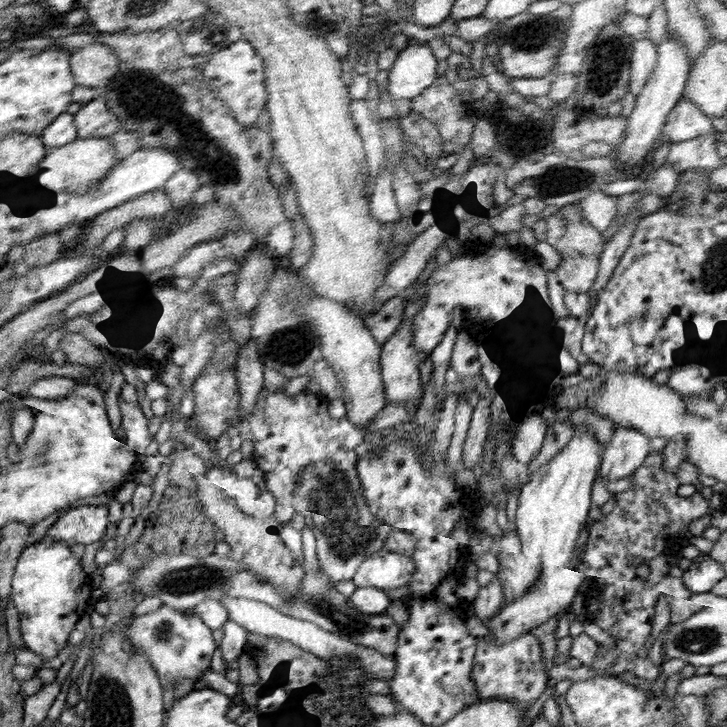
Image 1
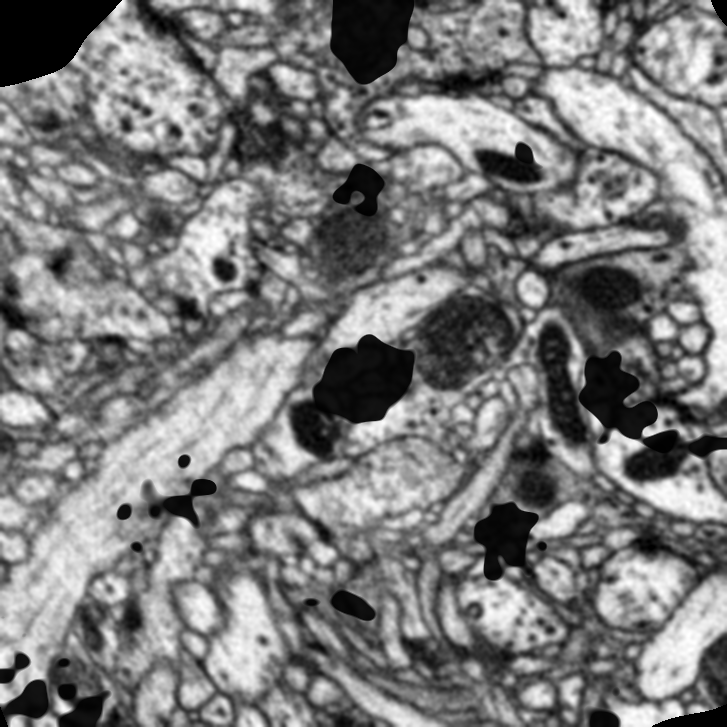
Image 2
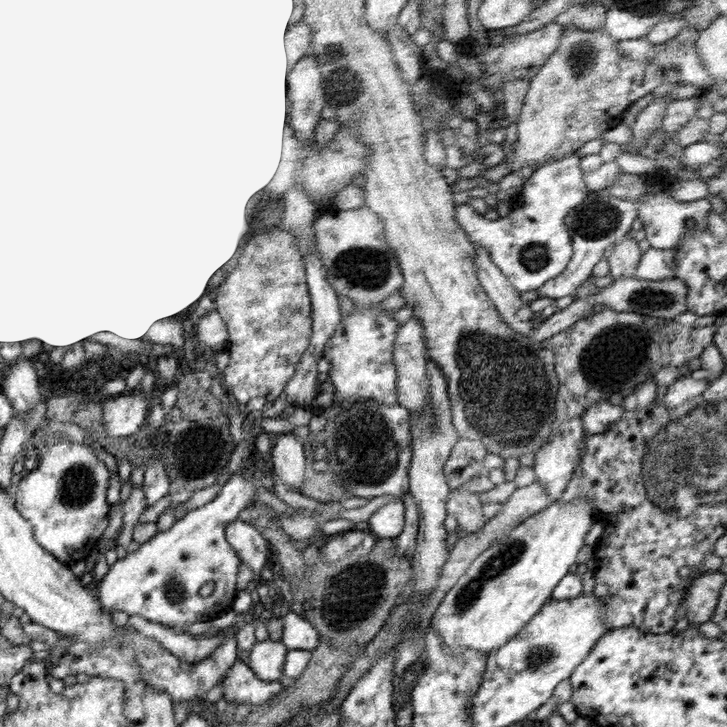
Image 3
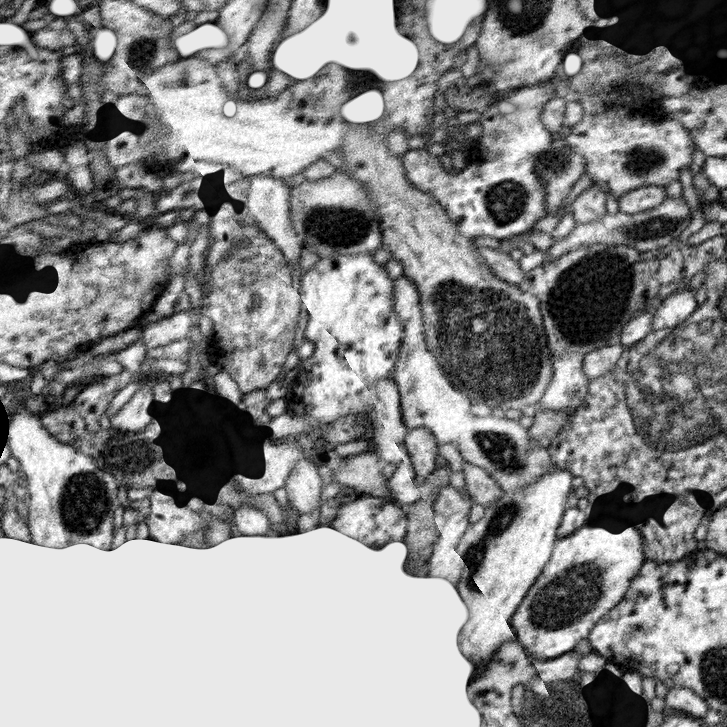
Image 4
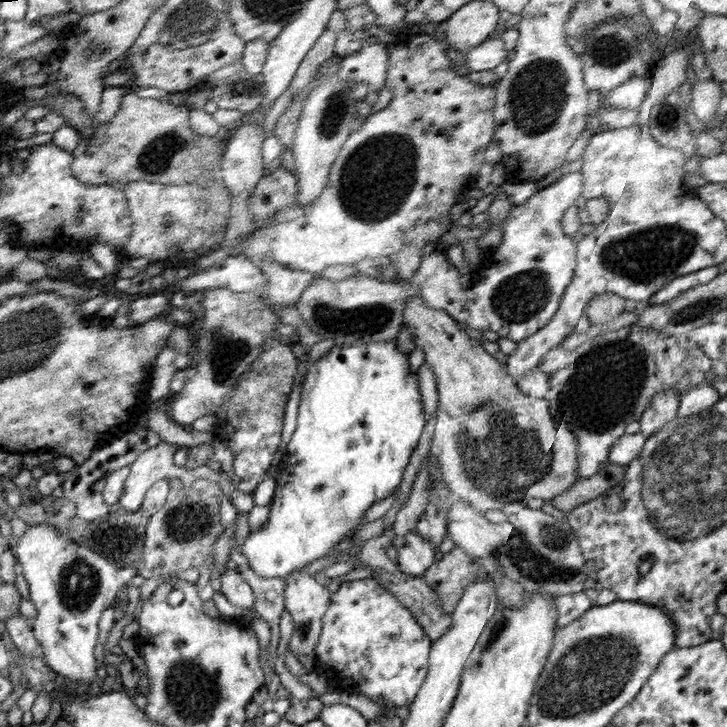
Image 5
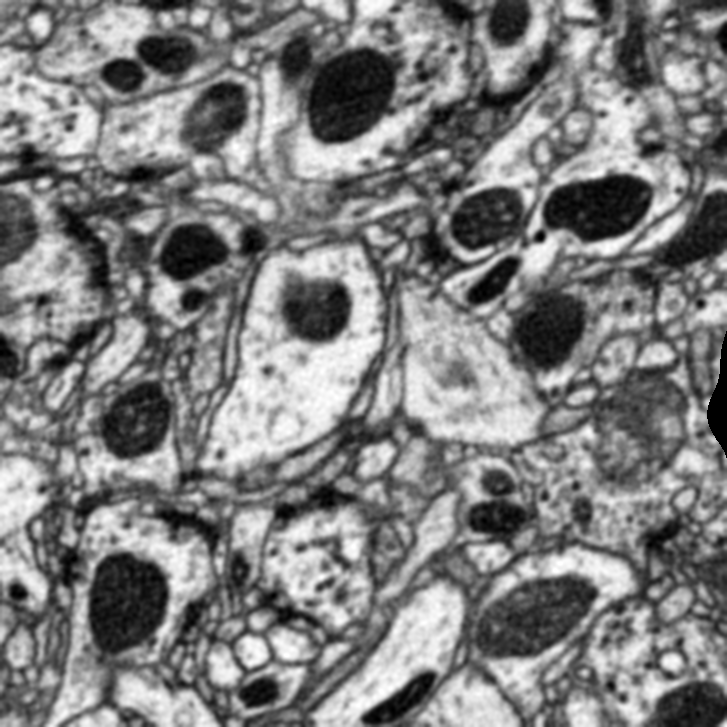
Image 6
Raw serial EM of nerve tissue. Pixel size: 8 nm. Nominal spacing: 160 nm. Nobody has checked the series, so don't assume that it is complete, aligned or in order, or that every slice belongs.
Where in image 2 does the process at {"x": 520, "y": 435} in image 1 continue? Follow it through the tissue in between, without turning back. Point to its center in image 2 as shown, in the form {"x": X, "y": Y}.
{"x": 335, "y": 157}

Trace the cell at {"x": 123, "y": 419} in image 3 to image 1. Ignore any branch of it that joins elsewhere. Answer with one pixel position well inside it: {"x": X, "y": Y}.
{"x": 86, "y": 524}

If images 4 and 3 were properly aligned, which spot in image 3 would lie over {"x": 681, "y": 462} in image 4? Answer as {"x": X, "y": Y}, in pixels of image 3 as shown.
{"x": 683, "y": 533}

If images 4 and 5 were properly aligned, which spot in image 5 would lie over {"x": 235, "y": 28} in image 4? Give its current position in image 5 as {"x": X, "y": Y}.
{"x": 247, "y": 127}

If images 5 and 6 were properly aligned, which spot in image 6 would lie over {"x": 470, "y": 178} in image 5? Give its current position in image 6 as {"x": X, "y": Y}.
{"x": 437, "y": 102}

